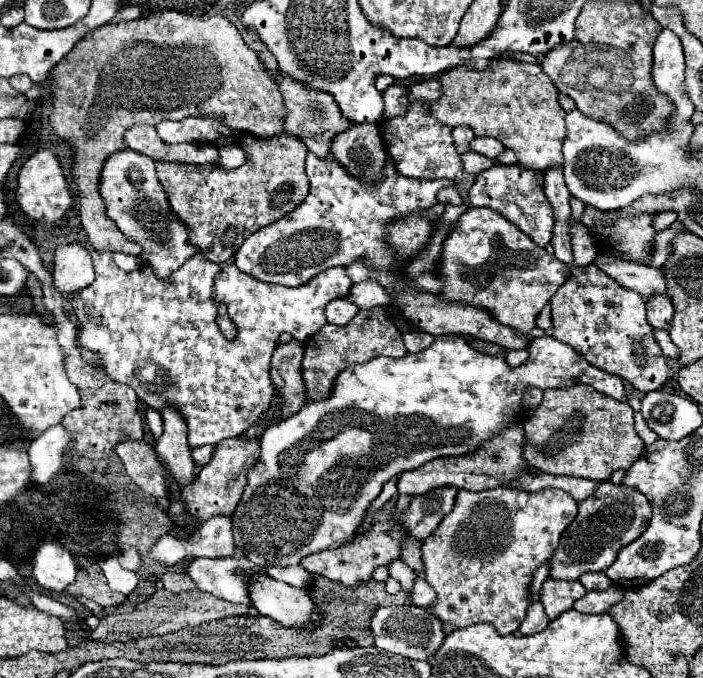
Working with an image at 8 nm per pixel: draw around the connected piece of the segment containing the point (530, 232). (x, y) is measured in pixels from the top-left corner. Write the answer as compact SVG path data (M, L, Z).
M495 164L493 168L481 172L469 190L469 204L471 206L487 206L487 208L501 212L519 230L523 230L527 236L531 236L535 240L535 244L539 244L543 248L553 238L555 216L553 216L553 208L543 192L543 186L537 180L537 172L521 168L519 164L511 164L511 166Z

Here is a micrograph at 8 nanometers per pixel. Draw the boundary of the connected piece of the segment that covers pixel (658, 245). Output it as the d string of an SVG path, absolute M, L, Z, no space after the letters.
M673 222L667 230L657 232L655 236L655 246L653 246L653 268L663 268L663 264L669 260L669 256L673 254L673 238L679 232L687 232L679 222Z

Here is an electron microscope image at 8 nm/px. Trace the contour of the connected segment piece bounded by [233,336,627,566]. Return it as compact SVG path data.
M437 336L429 348L403 358L379 356L365 364L349 366L335 380L327 400L305 402L297 414L269 426L261 434L259 462L249 470L249 482L233 514L235 544L239 552L259 566L293 566L309 554L347 544L363 522L365 508L379 496L389 478L439 456L475 452L503 428L521 420L525 390L567 388L571 384L589 384L605 396L627 402L621 378L589 364L569 344L551 336L533 338L529 360L519 368L511 368L505 354L481 354L459 336Z

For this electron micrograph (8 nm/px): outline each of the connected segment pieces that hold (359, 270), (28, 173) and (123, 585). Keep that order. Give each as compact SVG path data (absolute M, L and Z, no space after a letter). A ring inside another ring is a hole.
M355 262L347 268L347 276L353 280L353 282L361 282L361 280L367 280L369 278L369 268L363 264L363 262Z
M37 150L31 158L25 160L25 164L19 170L15 194L17 194L15 200L21 208L21 212L27 218L37 220L37 222L55 222L55 220L59 220L71 208L71 202L73 202L69 182L63 176L59 160L51 150Z
M117 554L107 556L105 560L101 560L101 570L105 572L109 588L115 590L115 592L119 592L119 594L125 594L125 596L129 596L135 590L137 582L139 582L139 578L135 576L135 572L129 572L129 570L125 570L119 564Z

